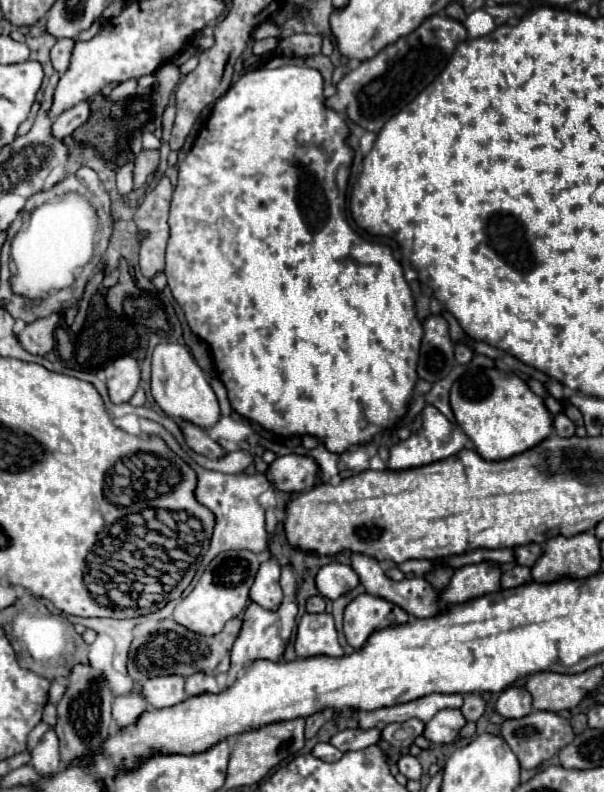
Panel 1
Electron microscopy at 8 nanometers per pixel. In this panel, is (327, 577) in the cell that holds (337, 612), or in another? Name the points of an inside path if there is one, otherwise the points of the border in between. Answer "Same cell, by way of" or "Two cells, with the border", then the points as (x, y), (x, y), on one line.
Two cells, with the border (333, 602), (339, 599), (341, 596), (347, 595), (347, 593), (349, 593), (357, 586), (359, 586), (360, 583)

